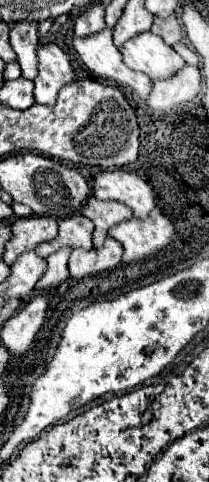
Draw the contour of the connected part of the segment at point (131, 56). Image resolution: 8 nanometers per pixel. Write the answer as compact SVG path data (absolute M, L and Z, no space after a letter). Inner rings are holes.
M151 31L131 37L119 51L125 65L135 71L143 71L149 77L169 77L169 73L175 73L185 63L173 47Z

